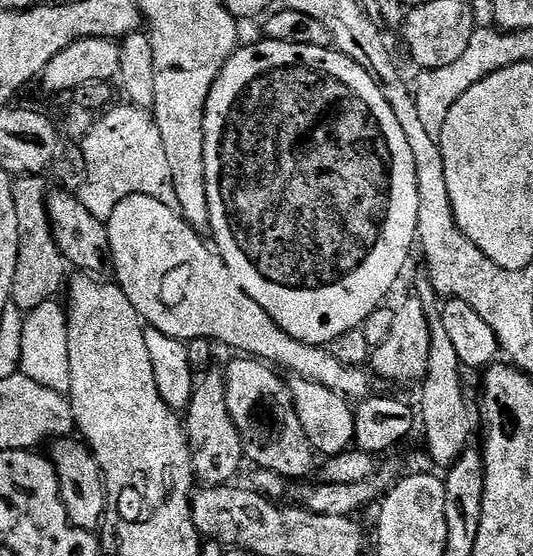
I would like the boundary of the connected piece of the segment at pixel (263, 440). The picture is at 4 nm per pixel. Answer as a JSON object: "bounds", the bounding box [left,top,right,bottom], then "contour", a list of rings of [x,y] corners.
{"bounds":[223,357,315,479],"contour":[[[237,357],[237,360],[234,361],[233,364],[230,365],[229,368],[224,368],[223,371],[224,376],[224,387],[225,387],[225,401],[226,407],[230,413],[230,419],[235,423],[235,429],[239,437],[241,438],[241,444],[243,445],[243,449],[245,450],[244,458],[246,460],[249,459],[253,463],[258,463],[259,466],[262,467],[265,471],[274,471],[277,475],[286,475],[289,479],[301,479],[305,474],[308,473],[309,470],[313,467],[313,458],[315,458],[315,452],[312,447],[310,447],[309,442],[307,441],[307,437],[303,433],[303,427],[299,425],[299,419],[297,417],[297,411],[293,408],[293,401],[289,398],[289,389],[286,385],[286,382],[282,378],[280,374],[272,366],[266,365],[264,362],[258,361],[252,357]]]}

